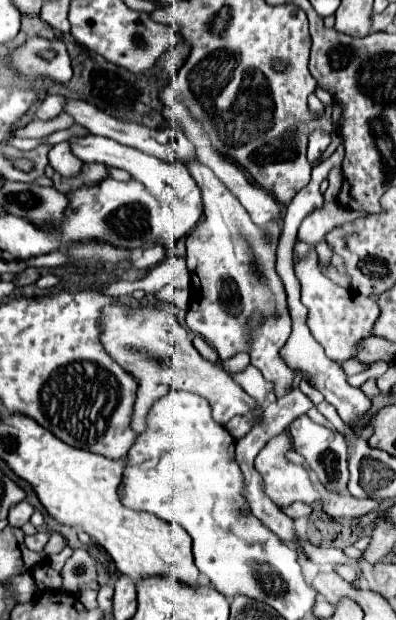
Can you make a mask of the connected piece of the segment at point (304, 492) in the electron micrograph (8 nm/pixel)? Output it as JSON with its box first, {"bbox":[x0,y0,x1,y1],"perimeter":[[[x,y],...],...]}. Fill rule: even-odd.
{"bbox":[255,432,317,508],"perimeter":[[[281,432],[277,436],[273,436],[257,454],[255,458],[255,468],[261,472],[263,482],[265,482],[265,494],[271,496],[271,500],[279,506],[279,508],[287,508],[293,502],[307,502],[313,504],[317,500],[317,492],[309,480],[309,472],[303,466],[297,466],[293,462],[287,460],[287,452],[291,450],[291,436]]]}

